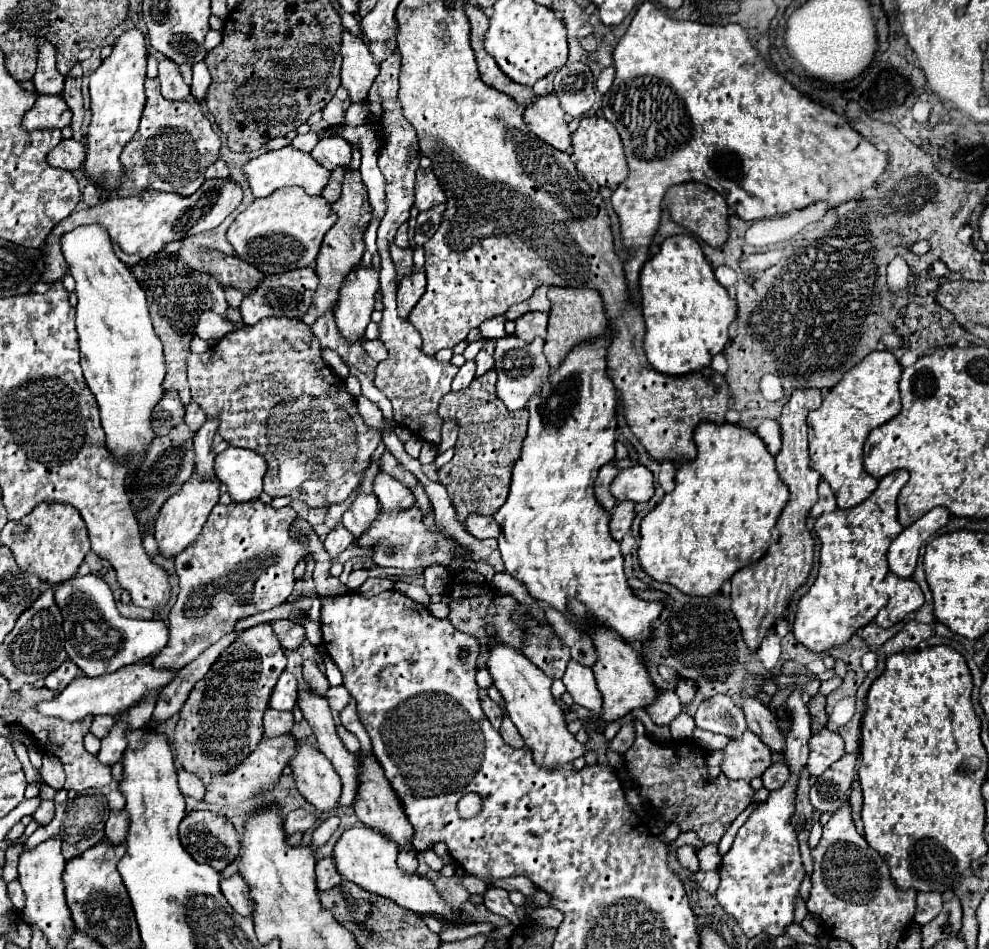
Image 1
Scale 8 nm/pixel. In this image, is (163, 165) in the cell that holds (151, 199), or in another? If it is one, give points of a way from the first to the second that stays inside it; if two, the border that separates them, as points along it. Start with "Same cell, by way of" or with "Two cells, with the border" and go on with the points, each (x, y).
Two cells, with the border (116, 196), (131, 197), (147, 188), (158, 190), (159, 192), (176, 192), (177, 194), (190, 196), (203, 185), (206, 179)

